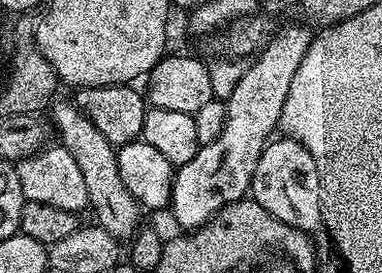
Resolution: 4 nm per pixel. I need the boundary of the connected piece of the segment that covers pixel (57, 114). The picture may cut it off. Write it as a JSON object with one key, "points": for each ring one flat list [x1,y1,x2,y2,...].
{"points":[[53,100,50,114,52,113,52,121,56,124,57,131,60,132,59,144,63,145,66,151,70,151,70,156,77,161,78,168,82,171,82,179,86,183,86,191,88,192,88,209,96,216,93,217,95,224,99,225,101,229,105,229,111,237,131,238,141,228,142,207,134,199,134,195,130,195,130,191,126,191,126,183,122,183,122,175,118,171,118,159,116,158,117,146,112,145,110,139,106,139,106,135,102,135,102,131,98,131,98,127,94,127,94,123,90,123,90,119,86,119,86,115,82,115,82,111,75,103,71,100,60,100]]}

